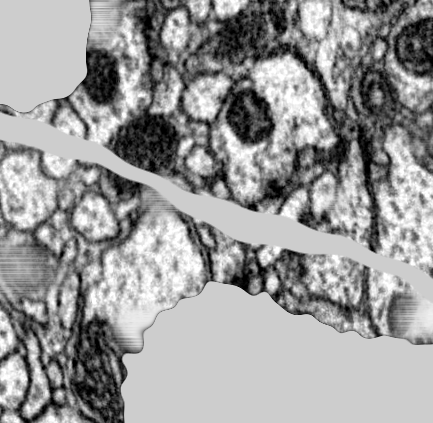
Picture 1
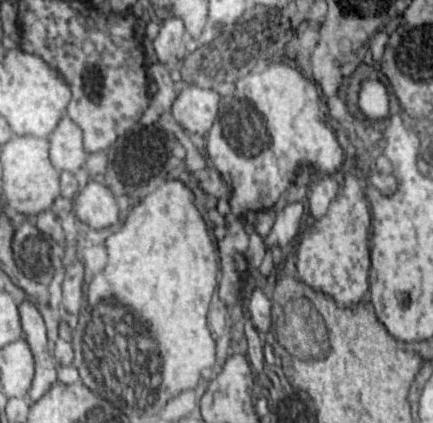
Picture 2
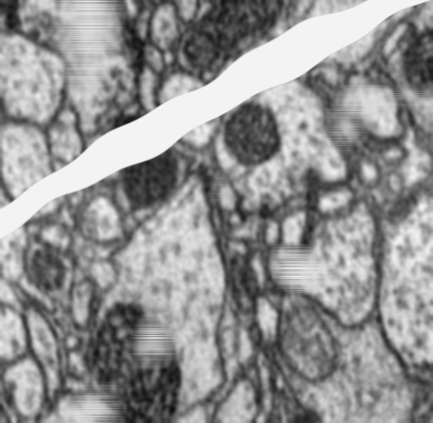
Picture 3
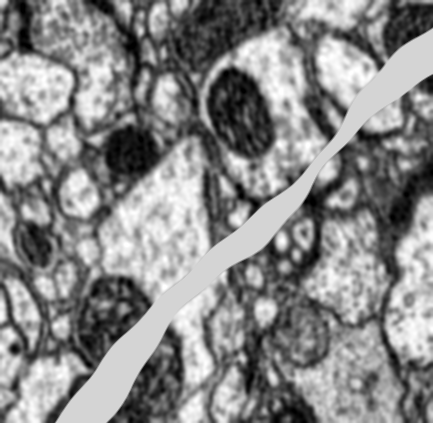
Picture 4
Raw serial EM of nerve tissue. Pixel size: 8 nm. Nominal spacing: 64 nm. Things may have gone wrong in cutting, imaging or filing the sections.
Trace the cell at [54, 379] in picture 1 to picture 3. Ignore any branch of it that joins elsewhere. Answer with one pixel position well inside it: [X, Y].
[77, 364]

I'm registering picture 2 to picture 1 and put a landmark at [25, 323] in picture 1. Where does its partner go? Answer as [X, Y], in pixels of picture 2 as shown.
[30, 311]

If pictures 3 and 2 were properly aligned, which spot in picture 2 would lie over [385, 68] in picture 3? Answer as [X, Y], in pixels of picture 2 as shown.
[379, 57]

